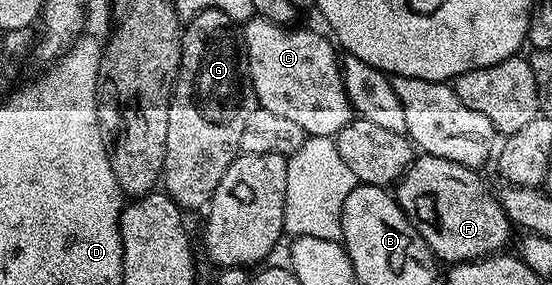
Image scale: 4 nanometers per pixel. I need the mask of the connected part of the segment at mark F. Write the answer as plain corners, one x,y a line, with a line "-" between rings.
420,153
394,187
399,207
440,263
474,262
508,249
513,224
498,197
487,191
479,174
482,173
470,166

